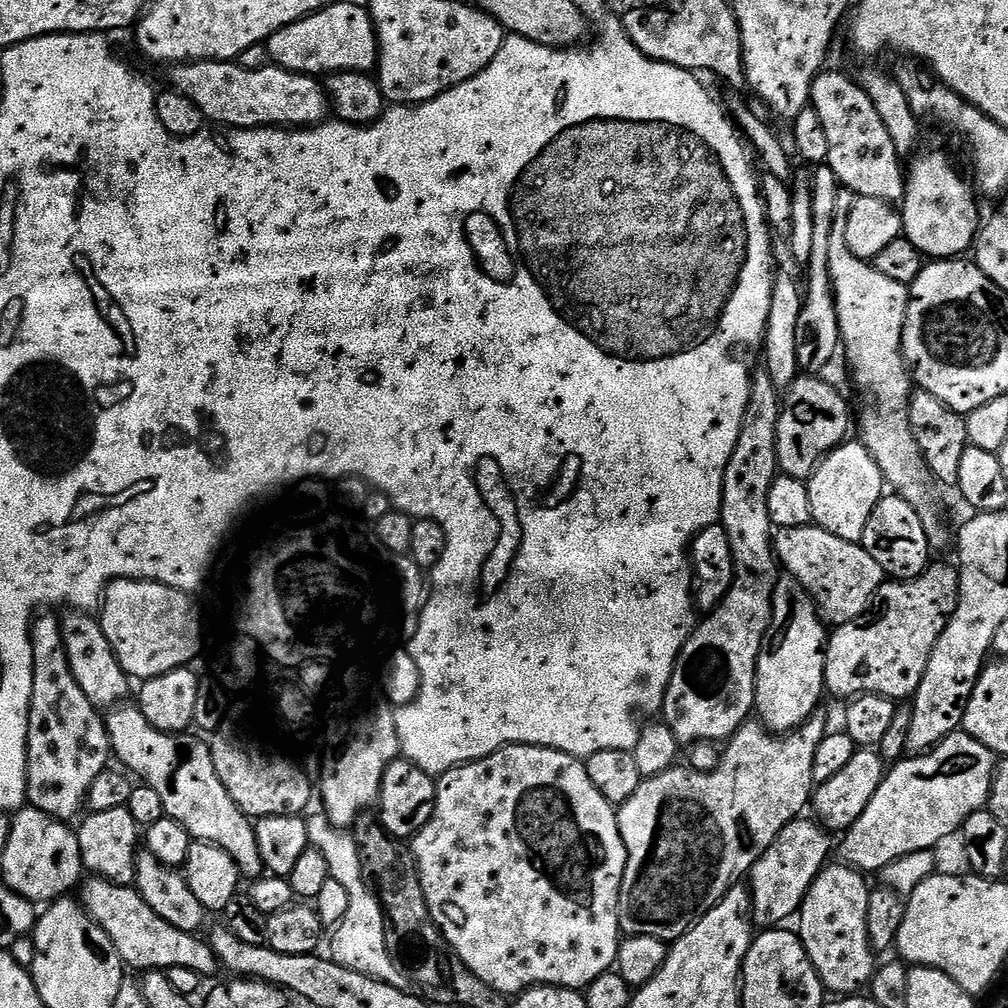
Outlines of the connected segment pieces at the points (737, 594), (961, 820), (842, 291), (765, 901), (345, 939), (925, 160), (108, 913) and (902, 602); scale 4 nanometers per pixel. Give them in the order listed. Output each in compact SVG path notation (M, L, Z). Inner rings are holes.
M764 366L757 367L752 373L752 386L750 388L750 402L746 406L746 414L742 418L742 430L738 434L738 446L734 446L734 454L730 454L730 462L726 466L726 474L724 475L724 485L722 486L722 506L720 507L719 523L723 524L726 534L730 538L730 550L732 551L732 560L736 564L736 573L732 579L730 590L726 594L726 598L719 606L710 613L707 613L697 623L692 630L692 637L684 644L684 649L680 652L680 656L676 659L676 669L672 672L672 677L668 683L668 689L664 695L664 706L662 709L662 720L670 726L670 730L678 738L681 746L691 746L697 744L699 740L715 740L717 742L727 742L731 740L734 733L740 727L749 723L750 717L753 715L756 707L756 663L760 657L760 649L764 647L764 639L768 637L768 627L772 621L772 599L774 598L774 590L778 579L778 561L774 551L774 525L770 518L770 506L768 499L770 498L770 488L774 486L776 477L780 472L780 463L778 462L778 418L782 407L782 392L774 386L773 379L770 378L768 369Z
M961 730L951 732L941 744L926 753L912 754L895 761L885 771L878 794L870 798L870 806L862 810L862 818L858 818L858 822L854 822L854 826L843 833L841 840L844 841L838 844L839 859L861 874L880 874L886 866L890 866L890 862L906 854L927 852L935 849L935 844L942 843L947 836L955 837L967 819L987 805L997 759L996 753Z
M842 194L836 207L836 221L830 238L830 274L832 291L836 293L836 313L840 315L842 352L848 355L848 364L856 380L872 395L873 408L858 416L860 436L868 453L875 458L885 481L894 487L895 495L906 498L918 510L922 526L926 526L928 543L940 548L948 540L944 520L928 493L930 473L920 457L914 434L908 425L908 399L914 391L912 373L904 360L902 330L908 309L909 285L893 282L878 274L867 260L860 260L846 247L846 216L852 209L853 197Z
M797 818L784 827L778 834L778 838L774 838L774 842L766 850L766 854L762 854L762 858L758 858L758 862L753 866L750 873L750 891L752 894L752 916L757 925L763 926L765 929L771 930L777 926L783 925L783 920L788 920L797 915L802 906L802 902L806 898L806 894L810 890L810 886L814 882L816 875L825 868L829 863L830 857L833 855L834 844L831 844L829 833L815 819Z
M323 814L309 815L307 821L309 845L318 850L322 858L326 858L330 879L341 884L346 894L350 894L350 907L346 909L346 918L342 918L342 922L336 925L331 933L333 936L330 959L338 966L346 966L358 974L372 976L376 980L392 984L395 988L404 988L406 977L386 950L384 912L362 878L355 835L347 828L334 826L334 822L330 822L328 816Z
M923 152L911 161L912 168L910 164L906 172L902 201L903 235L910 242L914 242L914 246L918 246L918 250L923 252L925 257L963 257L967 253L964 251L967 248L969 251L975 245L976 234L982 223L973 185L960 177L959 170L952 165L952 160L946 153Z
M88 878L83 881L79 892L78 900L84 911L95 924L106 930L106 938L114 942L114 950L118 950L129 969L167 970L181 967L196 972L201 978L221 971L220 959L214 954L207 939L199 940L201 937L197 933L177 930L176 927L170 926L170 922L158 918L158 914L154 914L154 910L146 906L135 887Z
M932 562L918 578L892 580L881 584L867 612L831 629L824 661L824 686L827 695L855 698L875 694L889 696L897 702L904 702L915 696L922 682L922 674L926 674L930 654L934 654L934 646L938 638L942 638L942 630L946 630L948 619L958 606L959 597L960 574L953 565L951 568L948 564Z

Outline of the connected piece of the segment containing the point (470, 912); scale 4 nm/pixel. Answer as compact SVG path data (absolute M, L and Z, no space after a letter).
M509 744L507 748L499 748L481 760L470 764L462 764L452 768L436 780L436 805L434 814L426 826L413 836L410 841L412 854L416 858L416 867L420 869L422 890L426 894L428 909L432 920L440 928L441 934L451 946L458 958L482 982L486 982L496 992L503 992L512 998L517 994L542 984L552 988L587 989L594 978L603 972L613 971L616 955L620 949L622 933L620 930L620 887L628 861L628 851L622 842L620 822L617 809L590 782L590 774L586 774L584 760L559 752L553 748L535 748L533 744Z

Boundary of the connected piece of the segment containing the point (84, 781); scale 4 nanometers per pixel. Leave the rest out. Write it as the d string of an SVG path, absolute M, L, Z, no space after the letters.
M33 627L30 647L32 697L28 710L27 803L47 816L68 822L79 808L85 807L94 778L109 767L108 730L96 705L86 698L68 669L59 627Z

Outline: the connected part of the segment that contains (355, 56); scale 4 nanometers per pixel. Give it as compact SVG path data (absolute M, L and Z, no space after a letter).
M329 3L327 8L312 12L278 30L268 37L266 43L273 65L305 74L331 74L346 70L371 73L377 67L380 54L372 13L363 3Z

